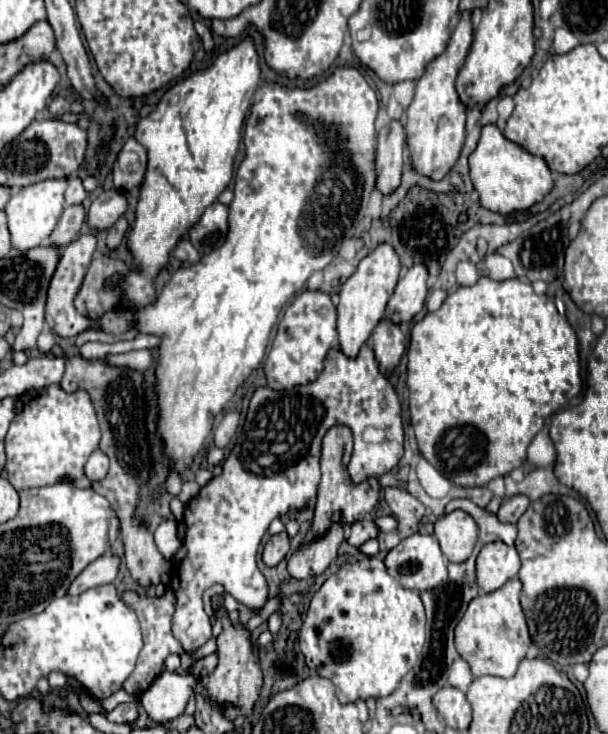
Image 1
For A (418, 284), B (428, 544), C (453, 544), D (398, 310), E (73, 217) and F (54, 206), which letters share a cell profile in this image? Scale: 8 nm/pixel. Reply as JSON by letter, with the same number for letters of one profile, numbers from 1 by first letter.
{"A":1,"B":2,"C":3,"D":1,"E":4,"F":5}

